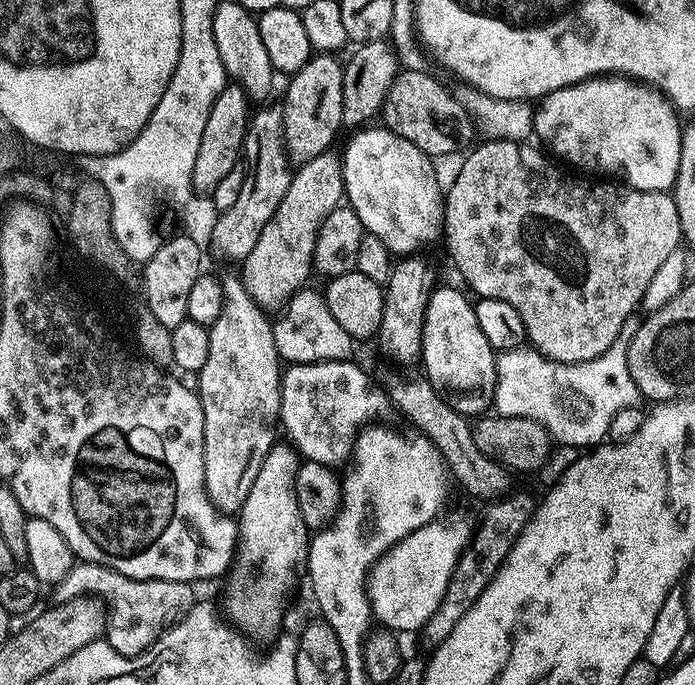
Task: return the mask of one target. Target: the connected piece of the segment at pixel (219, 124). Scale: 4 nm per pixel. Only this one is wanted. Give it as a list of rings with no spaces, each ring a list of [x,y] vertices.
[[[237,82],[225,83],[224,88],[214,98],[214,106],[210,110],[210,118],[206,118],[206,127],[202,130],[202,142],[198,146],[198,158],[194,158],[194,174],[192,187],[198,193],[211,194],[214,186],[230,174],[238,166],[236,160],[240,156],[240,147],[250,136],[250,97],[243,85]]]

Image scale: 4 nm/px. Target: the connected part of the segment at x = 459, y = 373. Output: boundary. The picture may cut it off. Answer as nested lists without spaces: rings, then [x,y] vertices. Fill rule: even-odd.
[[[437,287],[428,299],[420,356],[424,360],[425,370],[428,371],[425,372],[426,379],[432,383],[432,389],[455,412],[462,413],[465,418],[476,418],[489,411],[496,394],[496,352],[490,342],[486,342],[482,326],[478,326],[473,301],[468,301],[458,289]]]

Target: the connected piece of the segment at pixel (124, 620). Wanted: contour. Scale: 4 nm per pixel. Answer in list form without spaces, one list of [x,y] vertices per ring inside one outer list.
[[[117,579],[117,584],[102,600],[106,609],[103,635],[108,645],[123,656],[136,656],[145,652],[163,632],[183,620],[185,614],[198,602],[198,595],[187,580],[130,580]]]

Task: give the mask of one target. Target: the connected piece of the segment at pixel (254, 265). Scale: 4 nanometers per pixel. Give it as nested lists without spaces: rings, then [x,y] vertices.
[[[329,150],[318,154],[318,158],[310,158],[310,162],[293,171],[286,198],[282,198],[278,210],[274,210],[274,218],[266,222],[254,250],[243,257],[244,288],[265,310],[272,309],[274,304],[283,305],[293,293],[309,283],[308,275],[313,275],[314,250],[320,227],[345,199],[342,160],[334,153]]]

